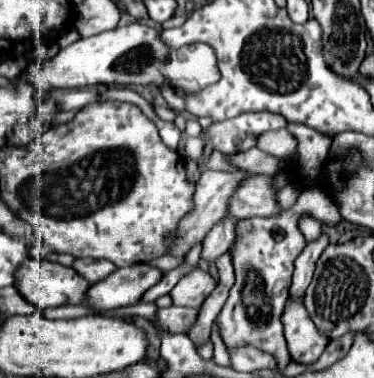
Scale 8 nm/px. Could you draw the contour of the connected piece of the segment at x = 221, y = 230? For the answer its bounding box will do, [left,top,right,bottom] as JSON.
[203,215,237,261]

